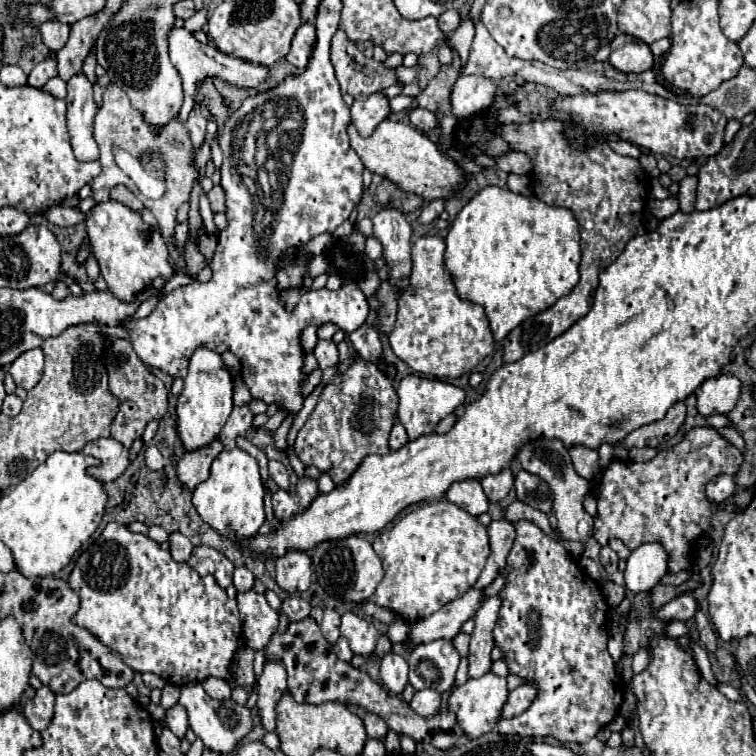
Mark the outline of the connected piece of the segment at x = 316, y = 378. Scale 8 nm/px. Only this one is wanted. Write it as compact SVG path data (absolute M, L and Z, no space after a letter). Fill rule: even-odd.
M318 367L318 369L314 369L314 371L308 375L308 379L306 379L306 383L304 383L302 393L304 393L304 395L312 393L312 389L314 389L314 387L316 387L320 381L322 381L322 369Z

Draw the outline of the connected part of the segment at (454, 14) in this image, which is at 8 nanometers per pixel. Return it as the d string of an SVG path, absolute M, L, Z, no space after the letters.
M450 9L450 11L446 11L444 15L440 15L440 17L438 17L438 23L440 23L440 29L442 29L444 33L456 31L456 27L460 25L460 13L458 13L458 9Z

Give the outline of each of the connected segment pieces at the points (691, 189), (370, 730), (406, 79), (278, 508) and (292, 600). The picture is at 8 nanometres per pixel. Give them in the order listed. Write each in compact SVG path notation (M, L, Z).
M684 177L680 181L680 193L678 193L678 201L680 201L680 211L688 213L694 211L694 201L696 201L696 181L694 177Z
M366 713L364 717L364 725L366 725L366 735L368 739L380 739L384 741L386 739L386 733L388 733L388 725L374 713Z
M400 65L396 67L396 85L410 85L416 79L416 75L418 75L418 65L412 69Z
M282 489L272 495L272 505L274 505L274 515L276 515L280 521L286 521L288 517L300 513L298 501L296 501L294 497L290 497L288 491L282 491Z
M288 597L282 601L280 613L284 613L290 621L300 621L310 615L310 605L300 597Z

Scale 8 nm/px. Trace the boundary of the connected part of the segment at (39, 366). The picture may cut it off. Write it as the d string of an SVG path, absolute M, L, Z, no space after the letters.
M32 349L32 351L26 351L24 355L20 355L20 359L16 359L8 371L14 377L16 385L30 391L40 381L42 369L44 369L42 349Z

